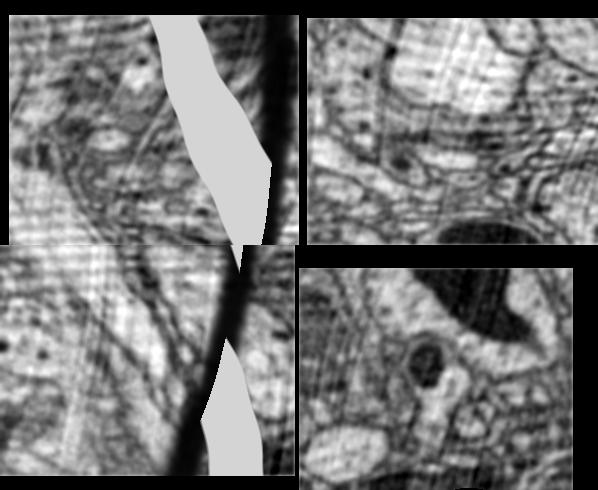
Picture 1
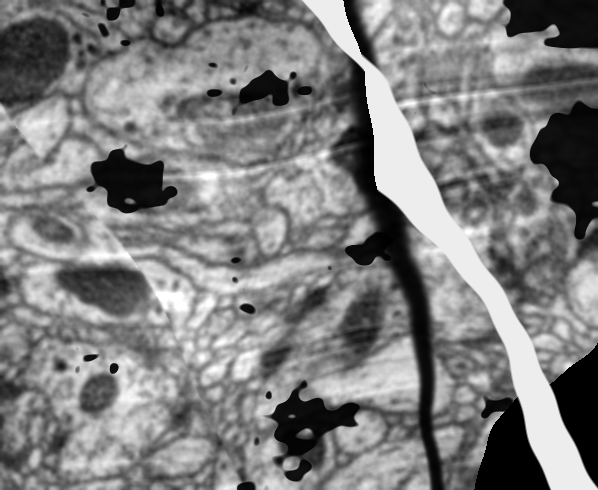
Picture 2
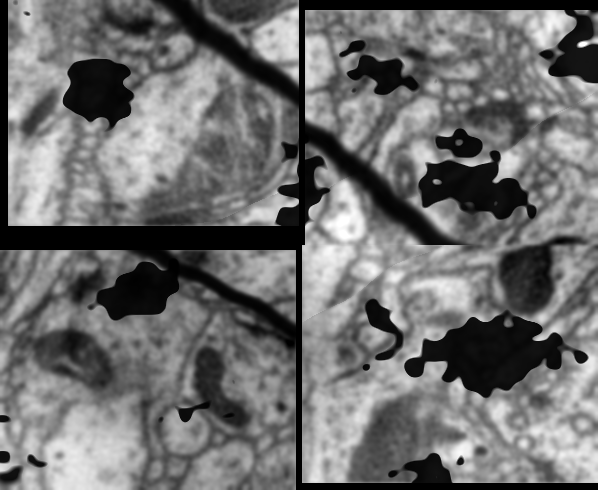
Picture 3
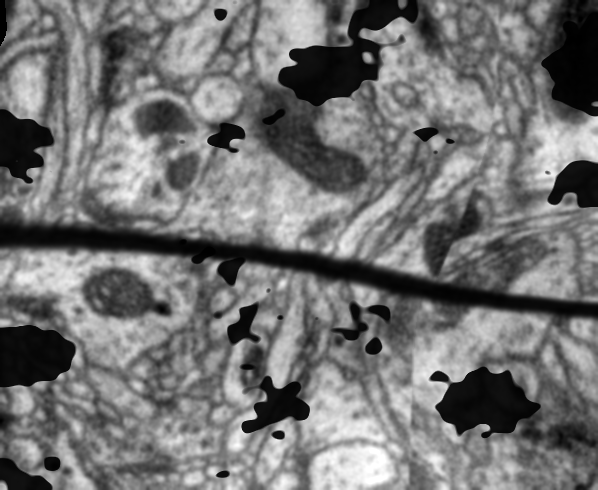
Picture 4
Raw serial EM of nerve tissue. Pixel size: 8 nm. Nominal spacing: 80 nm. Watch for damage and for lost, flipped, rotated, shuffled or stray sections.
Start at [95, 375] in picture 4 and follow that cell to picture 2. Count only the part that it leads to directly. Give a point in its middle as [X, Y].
[11, 339]

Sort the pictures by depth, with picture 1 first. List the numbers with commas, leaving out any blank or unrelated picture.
1, 2, 3, 4

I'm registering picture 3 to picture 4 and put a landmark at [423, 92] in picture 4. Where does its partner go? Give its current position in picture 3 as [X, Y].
[570, 430]

